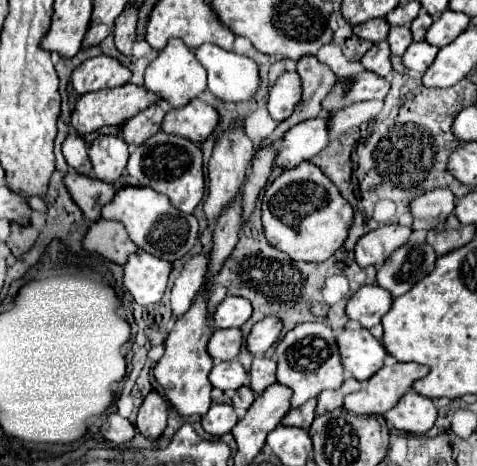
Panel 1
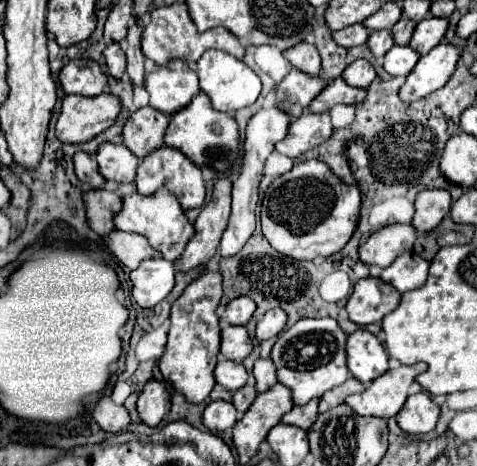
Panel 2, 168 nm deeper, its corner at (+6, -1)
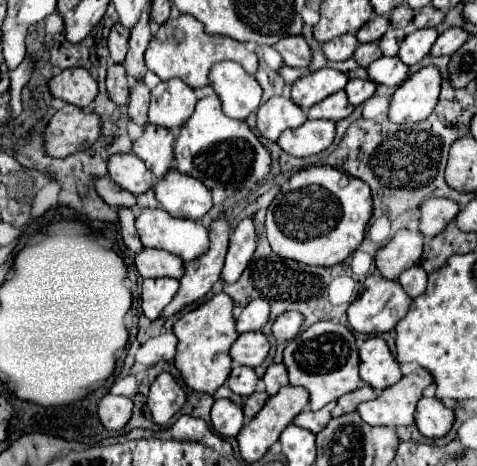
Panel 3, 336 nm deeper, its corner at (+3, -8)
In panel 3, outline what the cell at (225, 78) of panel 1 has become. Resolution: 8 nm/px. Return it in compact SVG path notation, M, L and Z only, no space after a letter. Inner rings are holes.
M218 62L210 68L208 82L222 102L222 110L228 118L246 120L262 100L262 88L254 76L250 76L236 62Z

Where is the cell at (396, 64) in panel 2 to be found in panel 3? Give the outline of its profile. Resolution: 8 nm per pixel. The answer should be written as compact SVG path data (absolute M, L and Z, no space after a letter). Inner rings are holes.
M384 56L368 66L368 74L382 86L400 86L408 78L408 66L398 56Z

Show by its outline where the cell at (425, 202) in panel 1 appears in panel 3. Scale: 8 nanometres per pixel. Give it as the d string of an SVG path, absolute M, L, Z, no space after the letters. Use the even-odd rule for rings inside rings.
M428 198L420 206L420 232L428 238L440 234L456 218L458 210L458 204L450 198Z

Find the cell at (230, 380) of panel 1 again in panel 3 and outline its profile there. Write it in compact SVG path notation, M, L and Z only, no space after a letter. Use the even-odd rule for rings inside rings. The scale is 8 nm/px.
M234 364L230 376L228 376L228 386L234 394L246 398L250 396L254 390L256 390L256 382L258 382L258 376L254 374L252 368L246 368L246 366L238 366Z

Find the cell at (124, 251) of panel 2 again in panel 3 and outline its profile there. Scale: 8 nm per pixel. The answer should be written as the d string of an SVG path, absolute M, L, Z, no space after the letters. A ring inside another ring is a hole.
M144 248L134 256L134 264L142 278L160 278L160 276L182 276L182 260L178 256L170 256L170 252Z

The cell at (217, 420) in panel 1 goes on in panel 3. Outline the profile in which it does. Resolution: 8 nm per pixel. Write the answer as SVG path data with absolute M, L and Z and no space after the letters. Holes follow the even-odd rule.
M216 400L212 406L212 428L220 434L220 436L236 436L240 432L240 428L244 426L244 414L242 408L238 404L234 404L232 400Z

